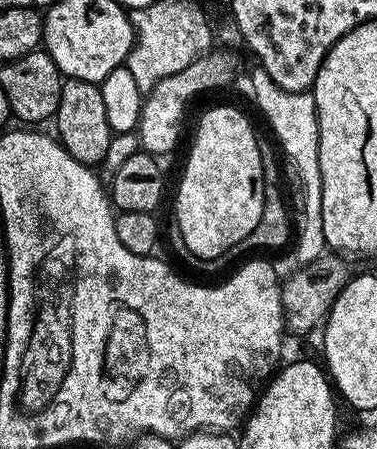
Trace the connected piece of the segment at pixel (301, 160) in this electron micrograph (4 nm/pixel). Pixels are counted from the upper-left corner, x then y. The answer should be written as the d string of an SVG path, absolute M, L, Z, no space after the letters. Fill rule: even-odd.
M255 67L251 73L251 93L259 104L265 120L271 124L279 145L285 156L291 160L293 168L299 172L299 181L303 184L303 193L307 198L303 201L303 230L298 230L300 262L315 262L324 248L322 235L321 199L322 179L321 164L318 159L318 115L317 107L310 92L294 93L285 91L269 79L262 67Z

